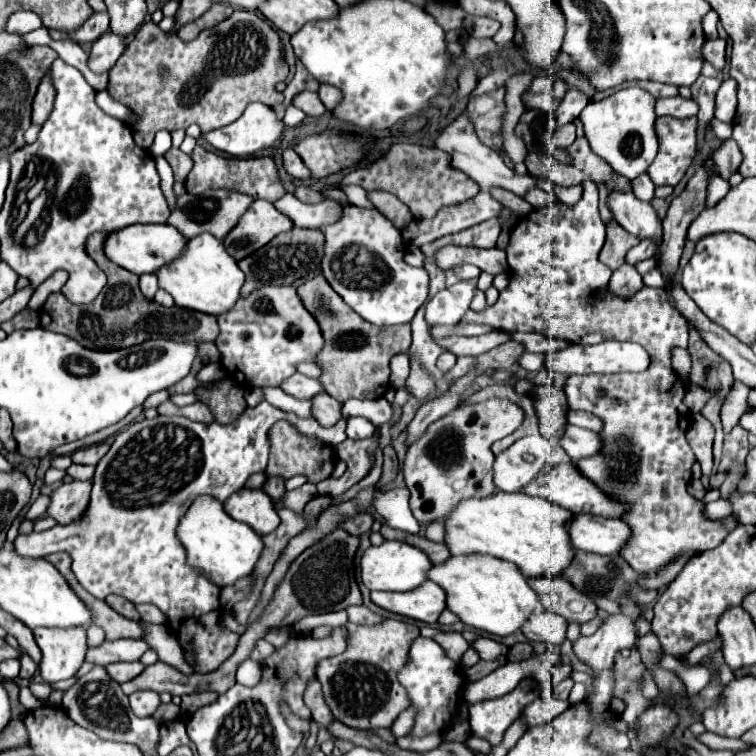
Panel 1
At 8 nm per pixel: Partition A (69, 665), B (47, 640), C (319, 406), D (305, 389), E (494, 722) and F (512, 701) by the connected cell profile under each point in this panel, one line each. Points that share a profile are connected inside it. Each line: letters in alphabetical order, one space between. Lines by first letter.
A B
C
D
E F

